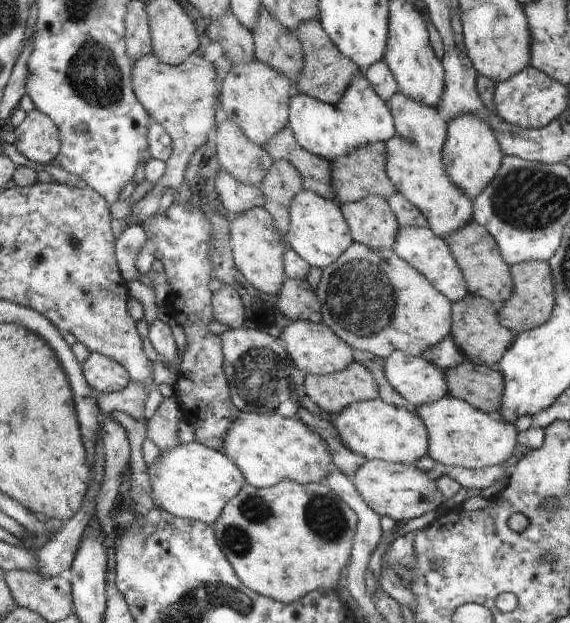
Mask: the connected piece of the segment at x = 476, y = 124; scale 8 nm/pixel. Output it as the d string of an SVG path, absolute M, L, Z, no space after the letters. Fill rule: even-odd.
M459 115L455 119L446 122L445 145L443 145L442 160L451 181L471 199L479 197L486 185L495 177L499 166L502 163L503 153L499 149L499 143L495 139L495 134L491 127L481 121L475 115Z

